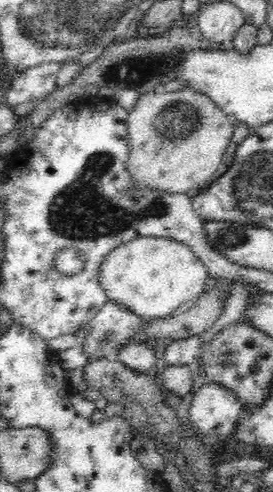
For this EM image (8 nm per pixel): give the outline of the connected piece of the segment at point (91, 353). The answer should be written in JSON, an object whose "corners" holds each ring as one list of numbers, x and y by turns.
{"corners":[[108,300,88,322,90,331,87,332,83,339,85,344,82,345,89,360,116,359,142,322,141,316,131,311,127,305]]}

